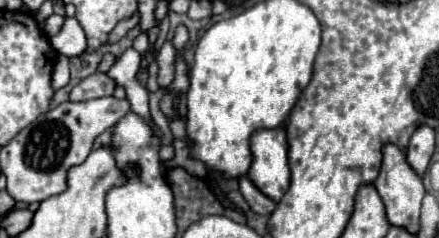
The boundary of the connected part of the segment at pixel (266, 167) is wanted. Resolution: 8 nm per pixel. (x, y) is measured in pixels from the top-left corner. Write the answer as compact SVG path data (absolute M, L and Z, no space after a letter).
M285 129L255 131L251 137L251 153L253 163L249 169L249 179L263 195L279 201L291 183Z

